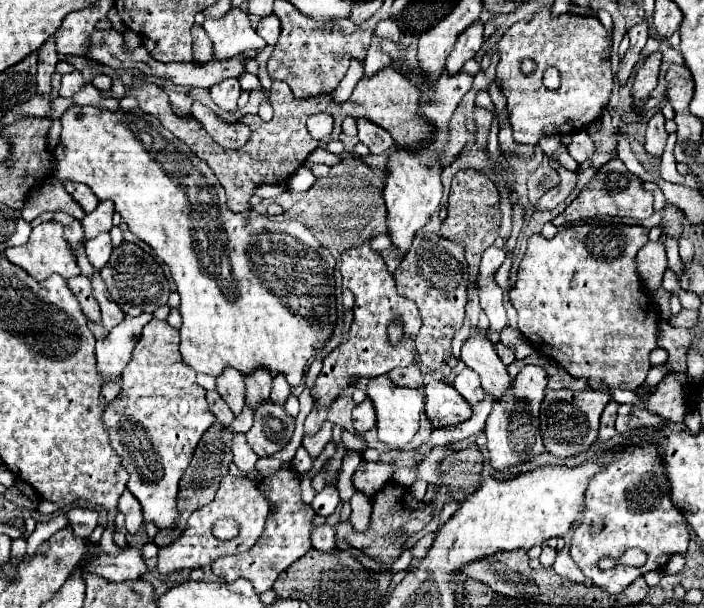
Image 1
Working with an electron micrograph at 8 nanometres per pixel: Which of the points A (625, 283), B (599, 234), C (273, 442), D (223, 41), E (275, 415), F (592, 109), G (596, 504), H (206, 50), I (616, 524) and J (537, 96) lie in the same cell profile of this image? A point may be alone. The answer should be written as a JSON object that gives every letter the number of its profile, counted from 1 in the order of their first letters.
{"A":1,"B":1,"C":2,"D":3,"E":2,"F":4,"G":5,"H":6,"I":5,"J":4}

